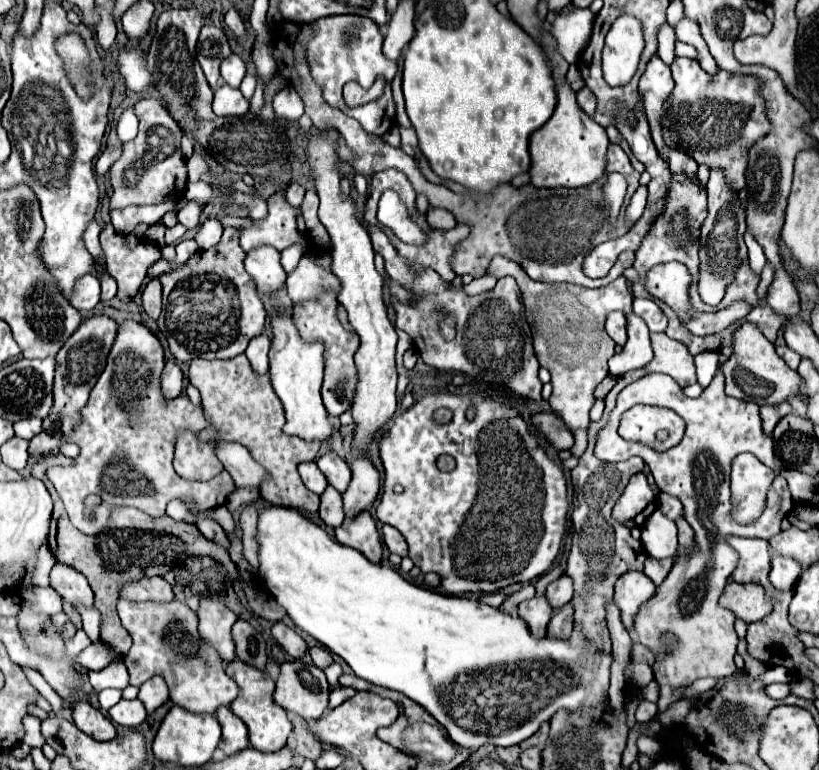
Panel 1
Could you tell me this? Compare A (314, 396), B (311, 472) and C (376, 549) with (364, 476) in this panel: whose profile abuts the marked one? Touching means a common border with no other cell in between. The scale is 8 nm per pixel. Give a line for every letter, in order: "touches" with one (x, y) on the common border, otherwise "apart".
A: apart
B: apart
C: touches (357, 515)

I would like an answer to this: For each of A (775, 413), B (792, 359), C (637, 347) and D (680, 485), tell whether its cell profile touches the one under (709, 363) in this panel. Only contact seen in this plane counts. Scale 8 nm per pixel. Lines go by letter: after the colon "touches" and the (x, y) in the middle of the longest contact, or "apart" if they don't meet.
A: apart
B: apart
C: apart
D: touches (712, 378)

